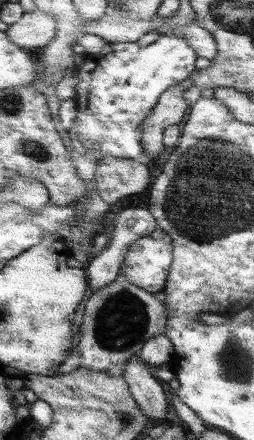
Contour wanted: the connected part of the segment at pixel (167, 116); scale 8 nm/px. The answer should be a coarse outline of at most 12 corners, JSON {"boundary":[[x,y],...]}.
{"boundary":[[169,87],[140,125],[150,159],[165,151],[163,134],[190,107],[182,87]]}

